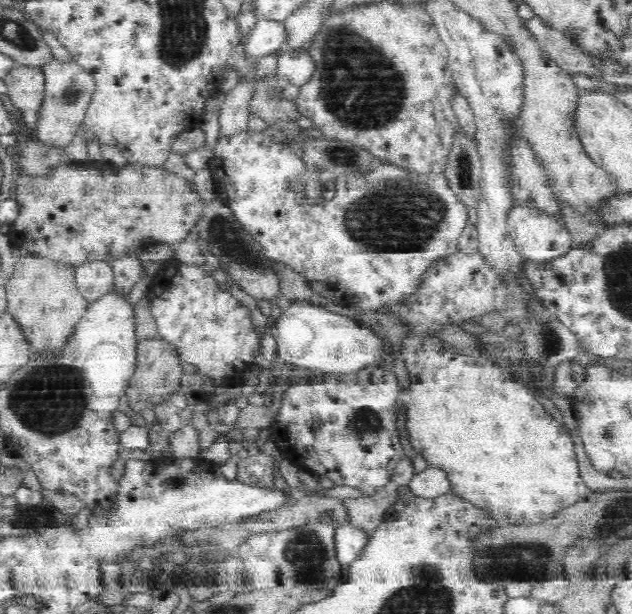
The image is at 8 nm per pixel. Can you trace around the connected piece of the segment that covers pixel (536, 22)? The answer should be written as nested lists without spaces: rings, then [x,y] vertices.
[[[536,16],[527,20],[527,26],[542,43],[543,50],[546,50],[552,60],[557,61],[565,70],[585,75],[595,74],[595,66],[598,67],[600,64],[596,60],[591,60],[587,53],[583,53],[567,35],[559,30],[550,29]]]

